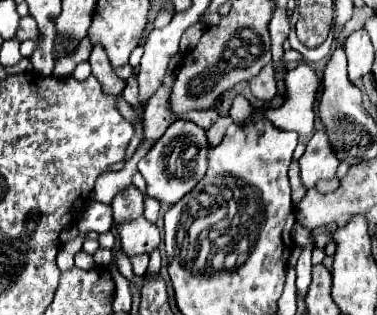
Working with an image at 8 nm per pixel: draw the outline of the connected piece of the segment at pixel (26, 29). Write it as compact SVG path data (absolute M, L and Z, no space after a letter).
M24 16L20 18L20 26L18 26L18 34L16 40L24 42L24 40L36 40L38 38L38 26L34 22L32 16Z

